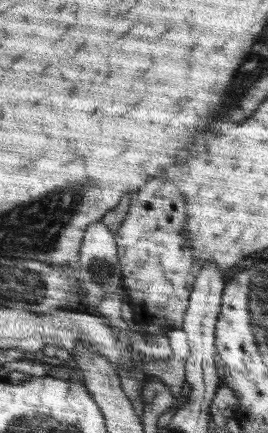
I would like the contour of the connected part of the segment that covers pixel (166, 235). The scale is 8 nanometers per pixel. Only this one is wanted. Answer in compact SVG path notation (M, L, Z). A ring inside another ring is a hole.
M154 178L150 180L150 184L145 184L140 190L134 192L131 203L129 204L129 214L126 215L125 222L121 224L121 227L116 231L116 244L118 244L118 258L120 258L120 266L122 266L122 272L125 275L126 288L129 290L128 296L132 305L132 312L134 312L134 323L136 326L141 326L144 330L144 336L150 334L167 334L169 330L173 328L182 328L184 318L189 306L189 296L192 294L193 284L196 282L196 276L193 274L193 268L195 264L192 248L188 244L186 238L187 228L187 215L186 197L182 193L178 192L176 186L173 186L170 182L164 178Z

